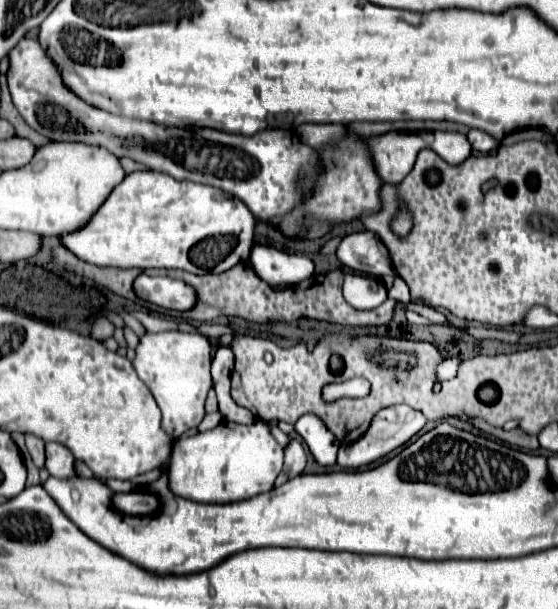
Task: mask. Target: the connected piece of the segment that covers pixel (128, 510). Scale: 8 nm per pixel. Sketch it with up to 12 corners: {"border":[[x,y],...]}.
{"border":[[139,490],[117,492],[115,510],[129,516],[149,516],[159,498]]}

